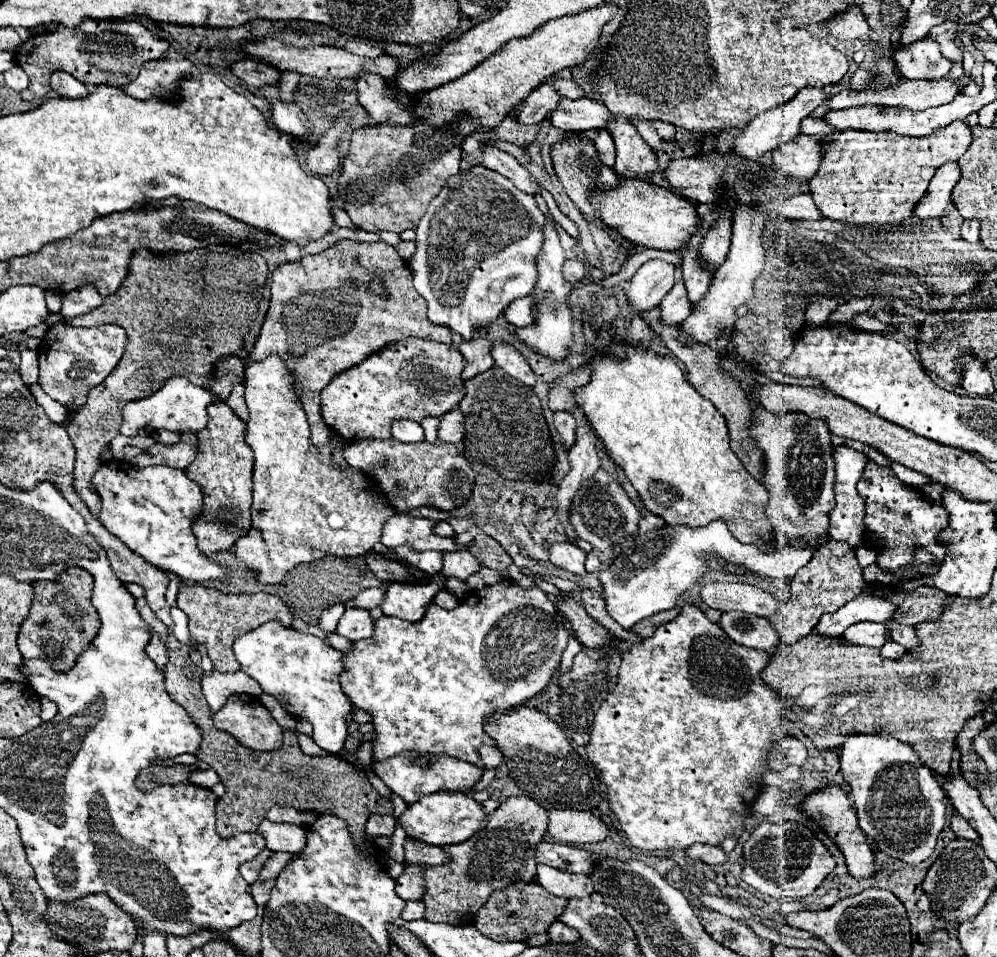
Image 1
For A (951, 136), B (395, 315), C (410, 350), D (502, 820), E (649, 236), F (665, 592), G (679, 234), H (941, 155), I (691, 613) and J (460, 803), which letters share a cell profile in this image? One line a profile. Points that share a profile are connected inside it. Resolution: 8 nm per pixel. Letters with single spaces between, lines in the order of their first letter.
A H
B
C
D
E G
F
I
J

